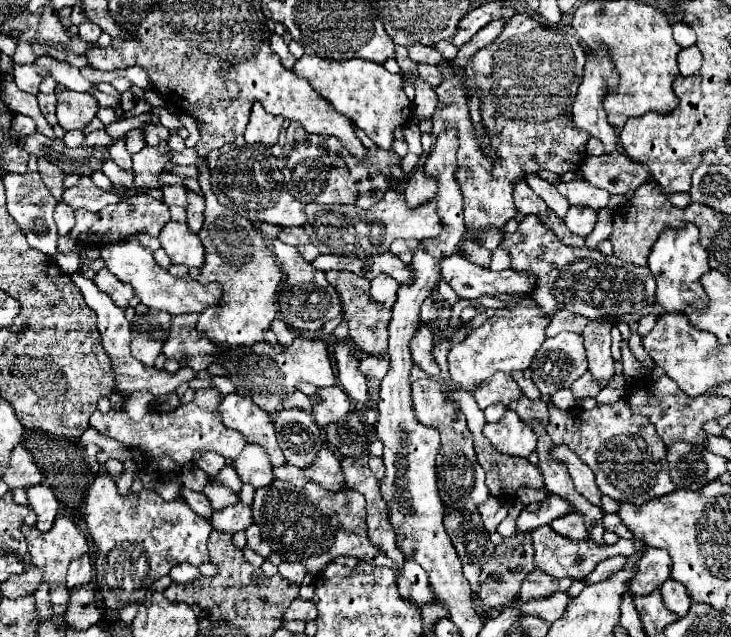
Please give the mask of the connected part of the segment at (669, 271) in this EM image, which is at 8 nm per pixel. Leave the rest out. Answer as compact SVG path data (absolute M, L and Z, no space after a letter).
M691 223L685 229L665 229L657 243L653 245L653 251L649 255L649 269L655 275L657 281L657 303L671 313L683 313L687 305L693 305L695 309L703 309L709 303L709 297L699 283L701 275L709 271L709 253L699 243L699 231Z

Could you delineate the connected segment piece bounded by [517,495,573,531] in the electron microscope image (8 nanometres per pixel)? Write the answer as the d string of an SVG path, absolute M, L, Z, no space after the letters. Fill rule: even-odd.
M549 495L545 501L537 505L527 505L521 515L517 517L517 531L529 531L541 525L551 525L553 519L565 517L573 511L569 501L557 495Z

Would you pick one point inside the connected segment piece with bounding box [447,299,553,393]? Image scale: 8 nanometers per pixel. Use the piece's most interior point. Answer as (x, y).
(510, 339)

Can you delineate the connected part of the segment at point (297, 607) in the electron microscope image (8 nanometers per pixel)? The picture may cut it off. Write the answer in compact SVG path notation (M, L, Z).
M295 599L289 609L285 611L285 621L289 619L301 619L301 621L313 621L317 617L317 607L313 601Z

